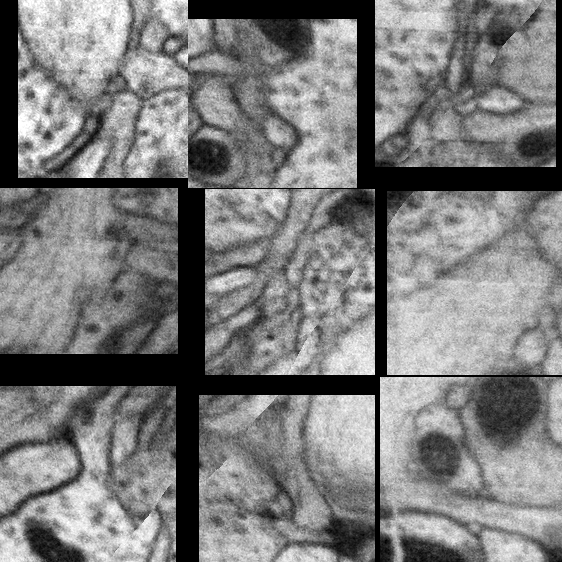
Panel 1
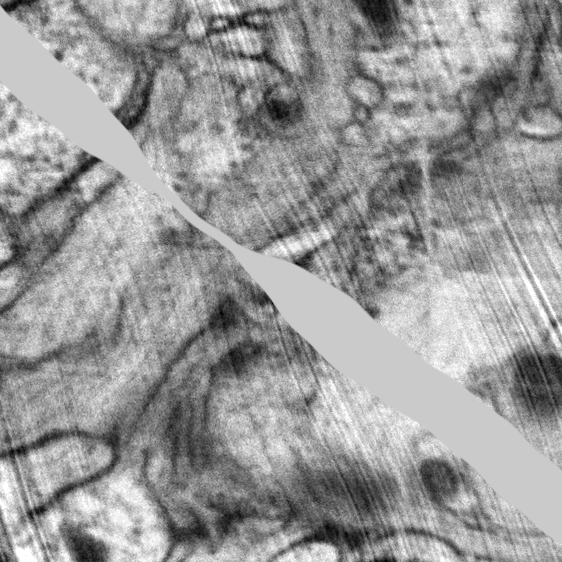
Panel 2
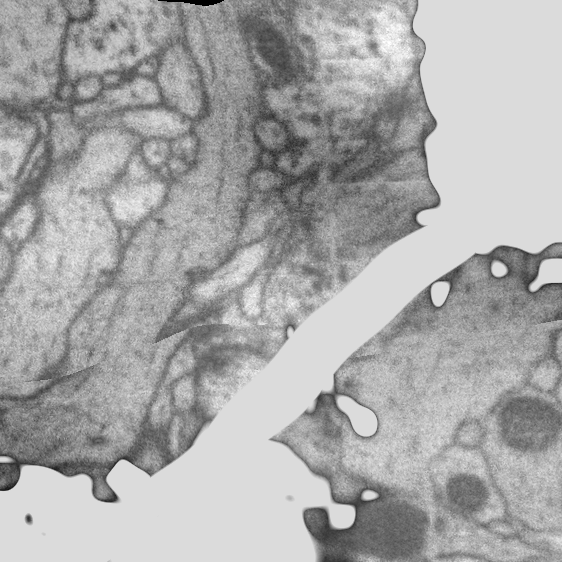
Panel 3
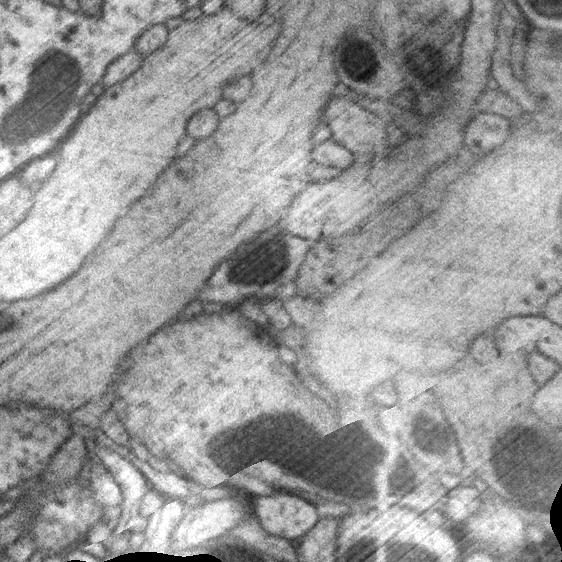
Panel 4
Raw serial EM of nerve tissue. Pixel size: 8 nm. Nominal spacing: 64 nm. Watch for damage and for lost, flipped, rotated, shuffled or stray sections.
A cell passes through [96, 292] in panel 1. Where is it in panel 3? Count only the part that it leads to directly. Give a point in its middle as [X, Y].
[22, 337]

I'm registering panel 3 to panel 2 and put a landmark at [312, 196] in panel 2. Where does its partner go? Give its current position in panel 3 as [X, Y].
[221, 245]

